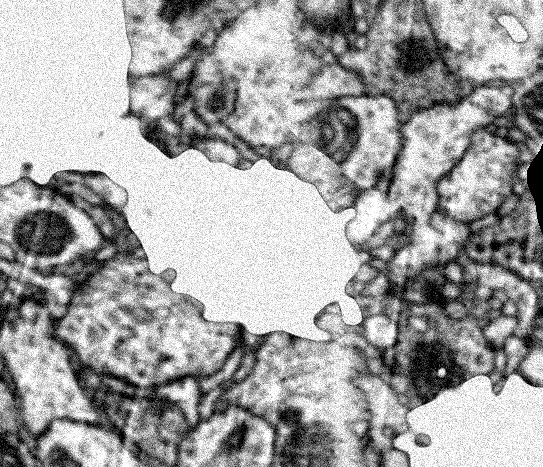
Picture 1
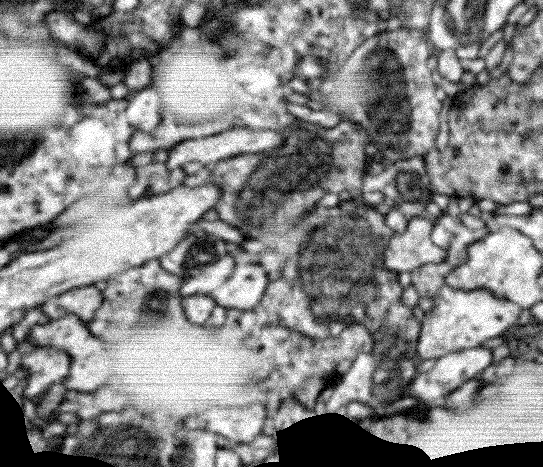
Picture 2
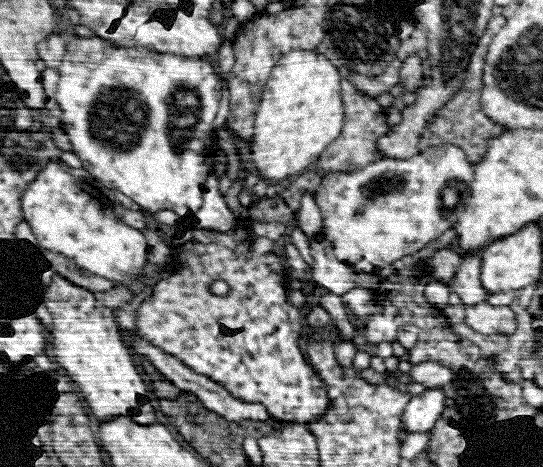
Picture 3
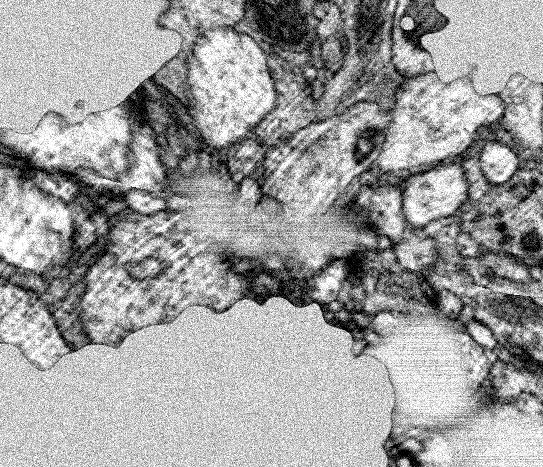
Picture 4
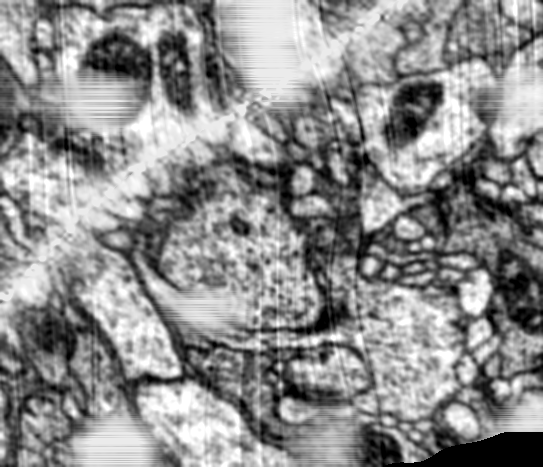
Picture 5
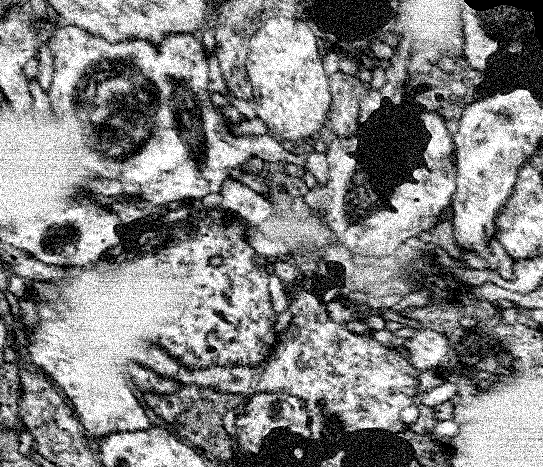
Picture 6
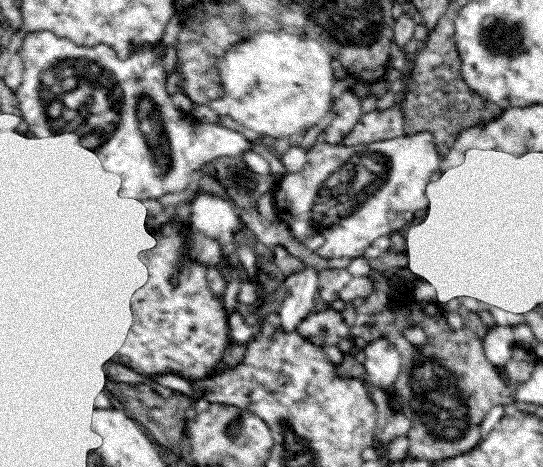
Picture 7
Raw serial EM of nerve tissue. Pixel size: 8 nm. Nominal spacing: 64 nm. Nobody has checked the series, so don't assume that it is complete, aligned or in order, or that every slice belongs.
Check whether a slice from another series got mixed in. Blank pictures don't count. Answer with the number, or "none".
2

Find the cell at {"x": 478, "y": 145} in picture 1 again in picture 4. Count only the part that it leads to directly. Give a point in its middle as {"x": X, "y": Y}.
{"x": 436, "y": 195}

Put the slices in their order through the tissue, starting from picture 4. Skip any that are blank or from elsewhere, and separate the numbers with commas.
4, 3, 5, 6, 7, 1

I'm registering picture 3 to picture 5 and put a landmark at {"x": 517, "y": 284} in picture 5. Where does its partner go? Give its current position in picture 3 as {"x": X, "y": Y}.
{"x": 469, "y": 398}

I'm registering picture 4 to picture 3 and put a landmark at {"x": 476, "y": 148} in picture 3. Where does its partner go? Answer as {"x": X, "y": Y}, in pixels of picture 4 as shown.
{"x": 386, "y": 101}

